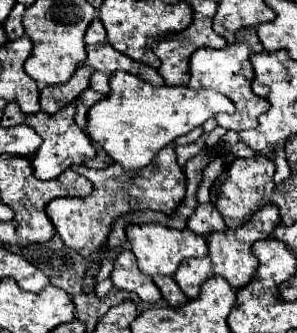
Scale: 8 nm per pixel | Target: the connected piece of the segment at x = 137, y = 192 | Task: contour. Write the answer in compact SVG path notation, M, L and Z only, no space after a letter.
M172 145L158 151L158 157L154 157L154 163L150 163L150 167L144 167L142 171L122 171L122 167L118 167L118 163L114 163L102 171L94 171L88 167L78 167L76 171L92 181L92 185L94 185L92 193L86 197L52 199L46 205L46 215L54 223L60 239L70 249L78 251L84 257L90 257L92 253L96 253L104 247L110 227L118 215L128 213L128 211L138 211L138 209L172 213L176 209L176 205L184 199L184 193L186 193L186 179L176 163L176 153L174 153Z

